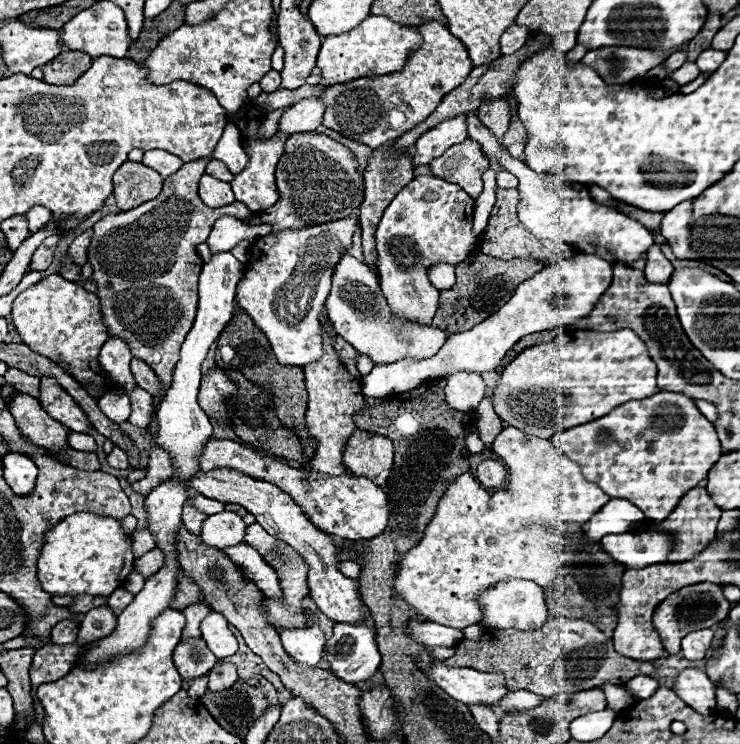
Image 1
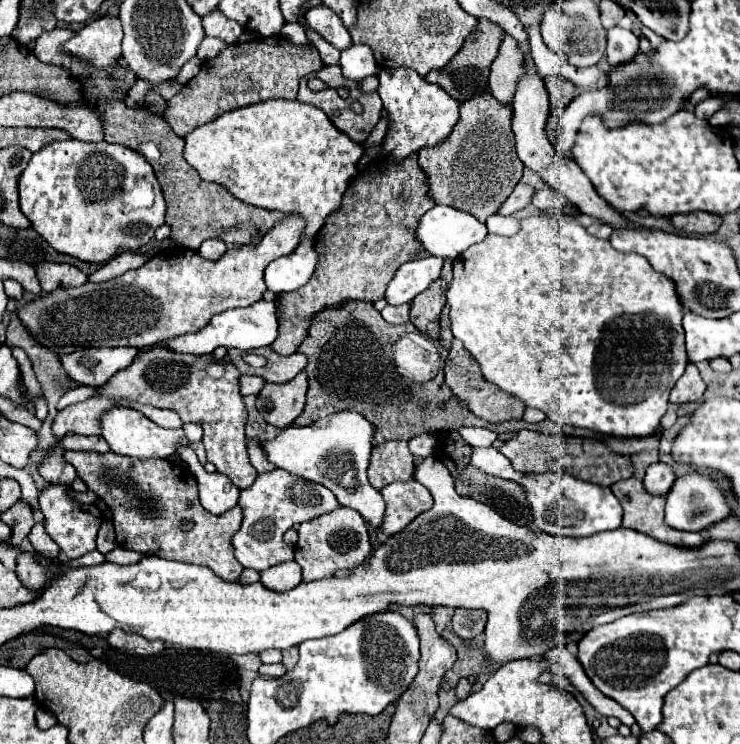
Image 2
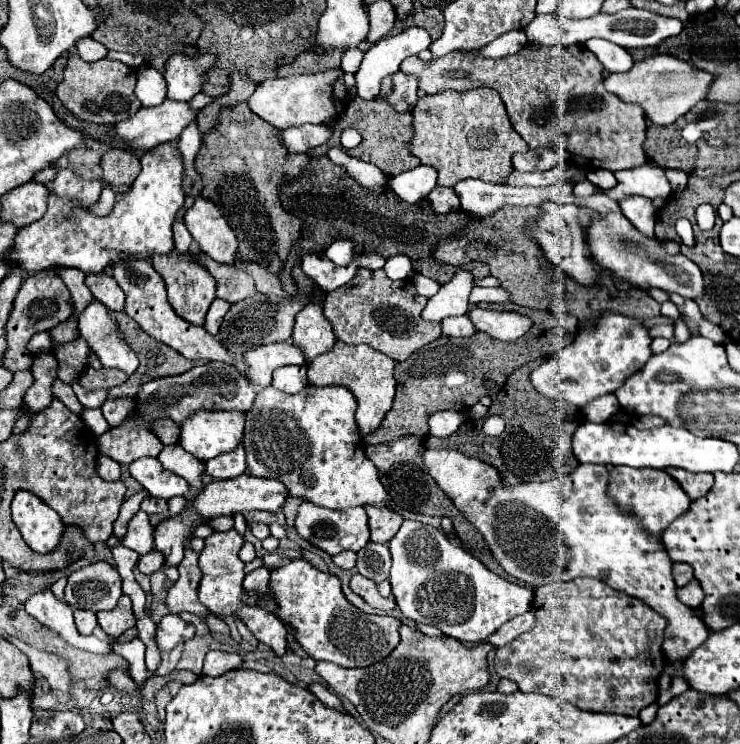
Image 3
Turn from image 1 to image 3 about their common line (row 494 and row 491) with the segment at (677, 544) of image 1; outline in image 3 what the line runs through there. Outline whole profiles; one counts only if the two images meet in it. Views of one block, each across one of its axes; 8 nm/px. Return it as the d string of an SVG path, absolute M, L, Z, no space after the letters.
M666 470L680 486L682 490L690 496L690 500L696 500L704 494L710 492L712 484L714 484L714 476L712 474L688 474L686 470Z

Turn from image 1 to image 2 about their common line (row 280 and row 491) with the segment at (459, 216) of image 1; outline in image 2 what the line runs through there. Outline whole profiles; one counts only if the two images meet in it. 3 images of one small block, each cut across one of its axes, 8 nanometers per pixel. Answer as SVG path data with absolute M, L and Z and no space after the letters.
M416 480L392 482L384 486L380 492L386 500L386 516L382 524L386 536L400 532L418 514L432 508L432 494Z

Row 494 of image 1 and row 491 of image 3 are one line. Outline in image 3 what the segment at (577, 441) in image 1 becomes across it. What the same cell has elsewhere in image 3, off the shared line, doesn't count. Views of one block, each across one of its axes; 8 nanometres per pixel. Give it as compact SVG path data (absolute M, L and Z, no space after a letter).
M618 466L610 470L610 494L620 504L624 512L638 516L642 526L646 526L652 534L662 534L668 524L674 522L688 506L690 498L668 478L664 470L628 470L628 466Z

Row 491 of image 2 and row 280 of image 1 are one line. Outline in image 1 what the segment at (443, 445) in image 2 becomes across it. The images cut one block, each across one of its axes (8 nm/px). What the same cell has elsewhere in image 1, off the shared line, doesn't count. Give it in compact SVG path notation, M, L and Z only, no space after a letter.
M474 254L468 256L464 262L456 266L456 284L452 290L442 290L440 292L440 308L432 320L432 326L448 332L448 334L458 334L464 330L470 330L472 326L480 324L484 318L494 314L500 304L504 304L510 294L516 290L516 286L532 274L540 270L540 262L536 260L498 260L490 258L486 254Z

